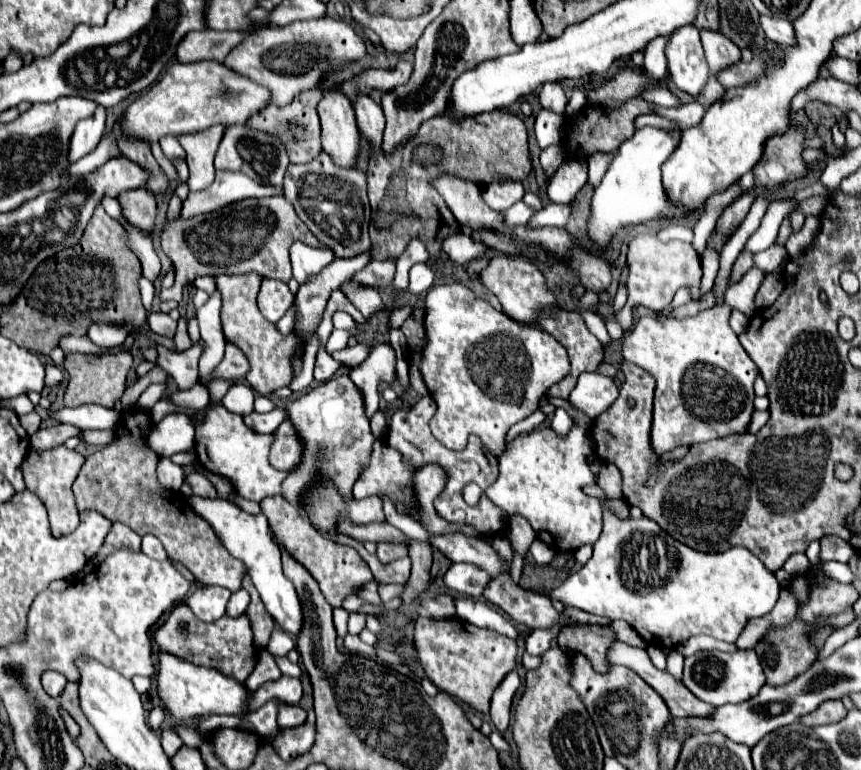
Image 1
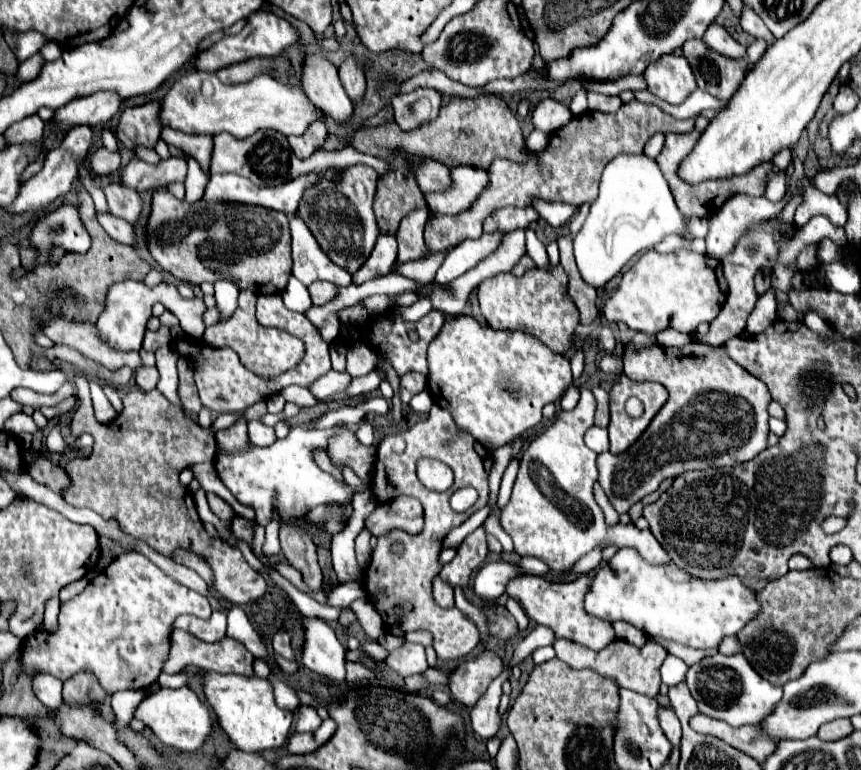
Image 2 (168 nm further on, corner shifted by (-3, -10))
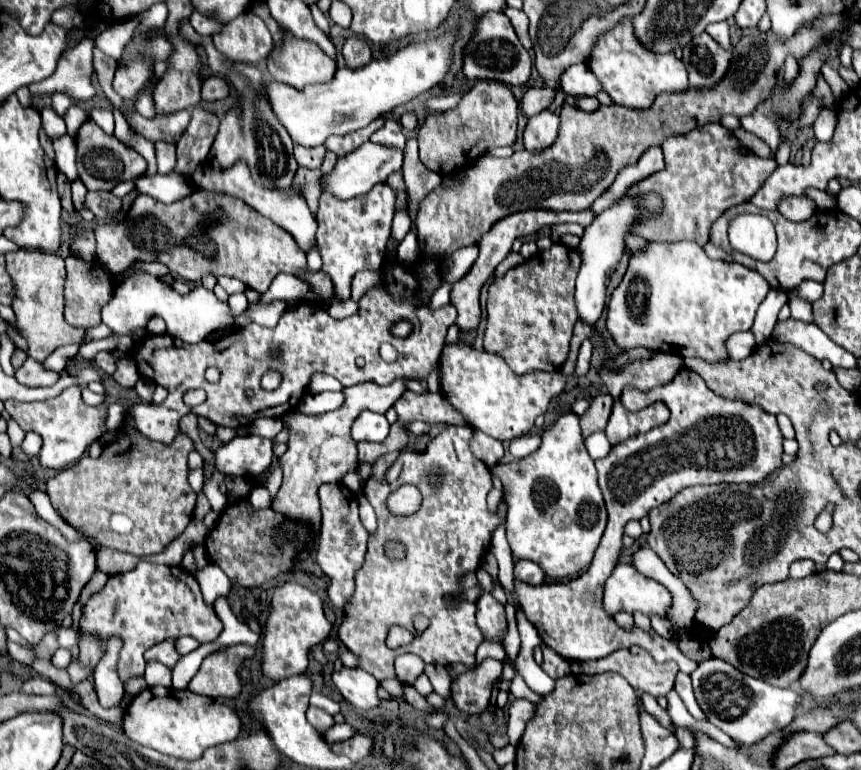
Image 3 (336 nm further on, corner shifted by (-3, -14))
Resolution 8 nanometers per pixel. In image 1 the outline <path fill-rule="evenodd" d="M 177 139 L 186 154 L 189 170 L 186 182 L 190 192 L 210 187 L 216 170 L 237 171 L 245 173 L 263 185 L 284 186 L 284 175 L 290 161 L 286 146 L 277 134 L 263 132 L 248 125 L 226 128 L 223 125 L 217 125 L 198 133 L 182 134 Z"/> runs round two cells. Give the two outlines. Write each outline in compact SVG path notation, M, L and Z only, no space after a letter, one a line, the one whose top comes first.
M217 125L198 133L182 134L177 137L186 154L189 170L186 182L190 192L201 191L213 183L216 175L215 152L225 129L223 125Z
M248 125L226 127L214 157L215 170L245 173L263 185L284 186L284 175L289 164L286 146L277 134L263 132Z

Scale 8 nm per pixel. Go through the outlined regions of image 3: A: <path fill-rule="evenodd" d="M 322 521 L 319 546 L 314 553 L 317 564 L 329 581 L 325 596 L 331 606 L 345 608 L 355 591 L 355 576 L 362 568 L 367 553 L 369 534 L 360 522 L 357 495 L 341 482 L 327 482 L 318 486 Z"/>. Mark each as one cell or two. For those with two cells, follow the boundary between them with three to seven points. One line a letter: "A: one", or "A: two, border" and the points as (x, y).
A: one

